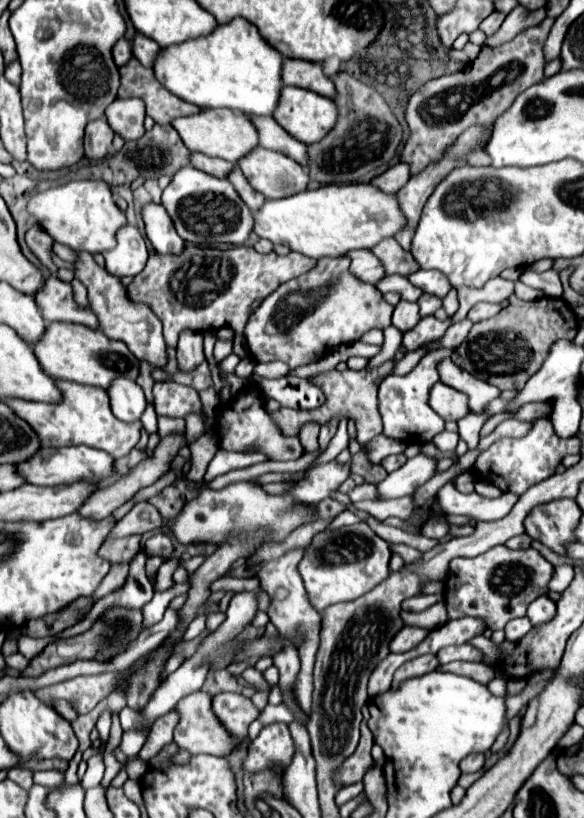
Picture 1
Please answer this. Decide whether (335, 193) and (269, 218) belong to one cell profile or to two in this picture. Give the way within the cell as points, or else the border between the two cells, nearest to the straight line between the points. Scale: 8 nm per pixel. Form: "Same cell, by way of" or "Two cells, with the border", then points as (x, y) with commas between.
Same cell, by way of (301, 206)

